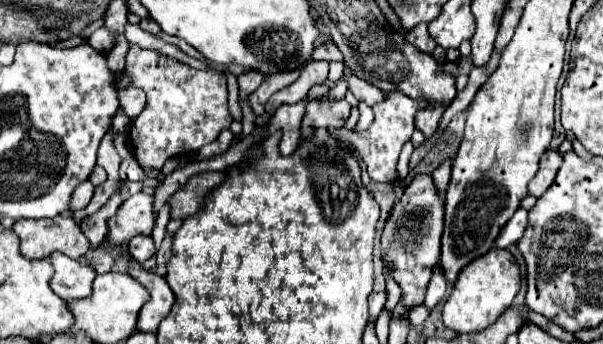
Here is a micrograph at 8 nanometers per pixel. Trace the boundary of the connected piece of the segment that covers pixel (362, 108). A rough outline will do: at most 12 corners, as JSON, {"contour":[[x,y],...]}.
{"contour":[[366,102],[358,104],[356,132],[366,130],[372,124],[372,108]]}

